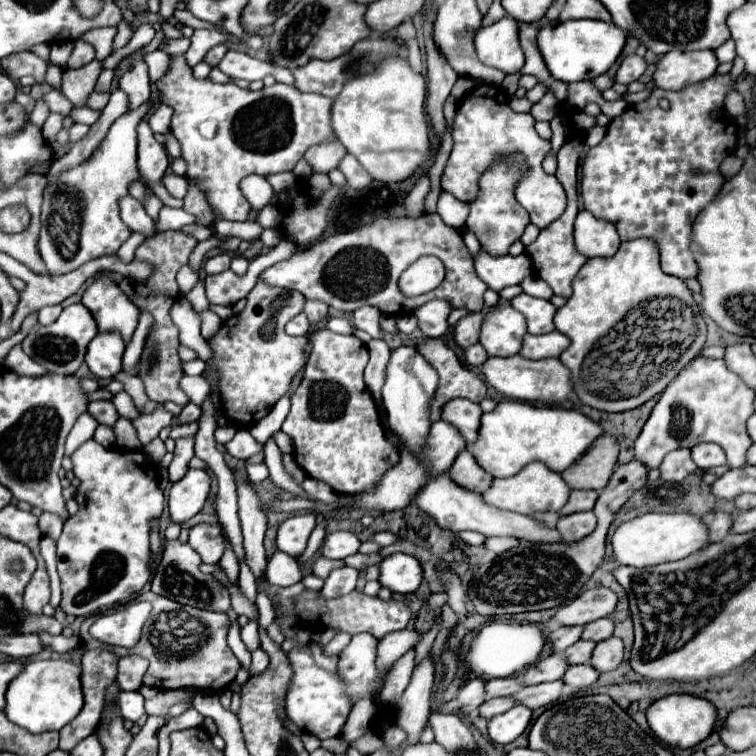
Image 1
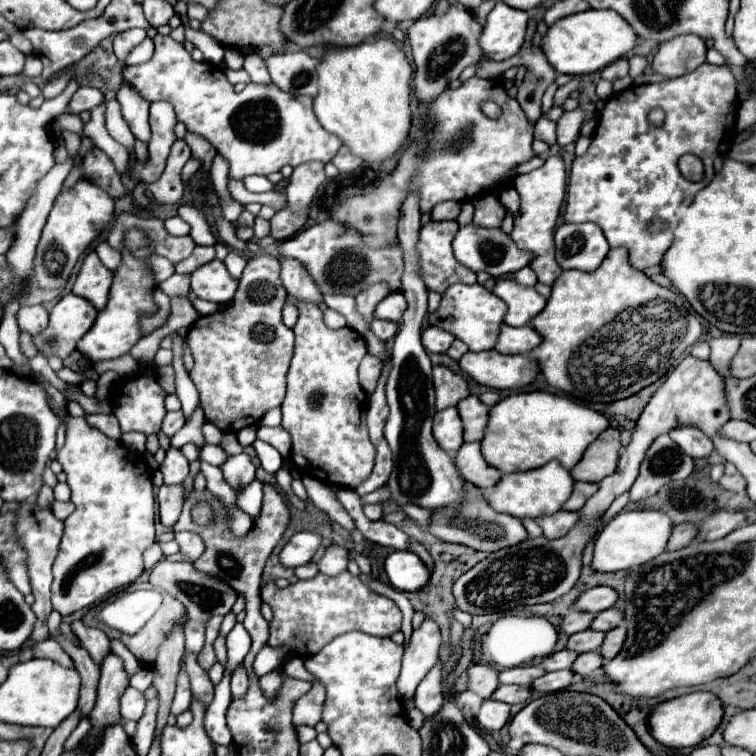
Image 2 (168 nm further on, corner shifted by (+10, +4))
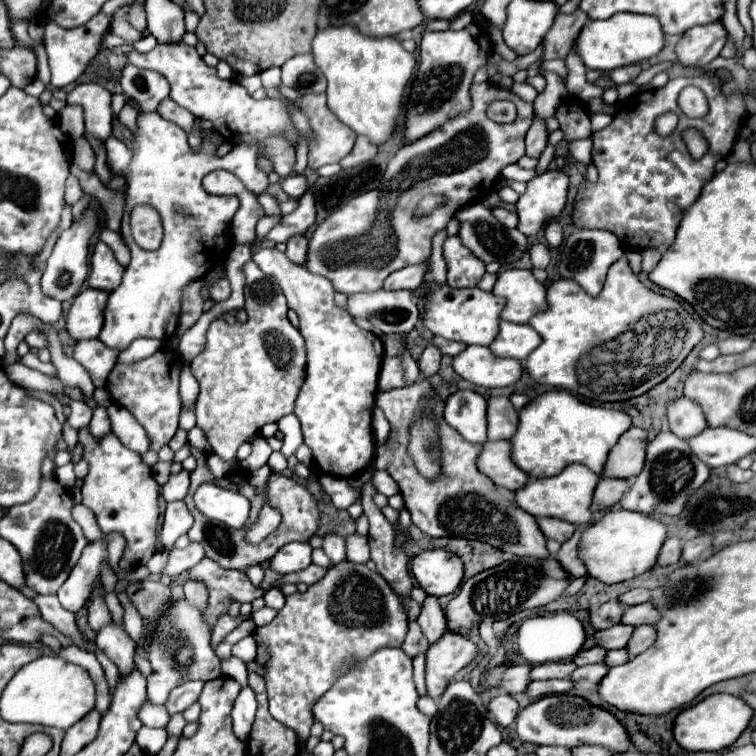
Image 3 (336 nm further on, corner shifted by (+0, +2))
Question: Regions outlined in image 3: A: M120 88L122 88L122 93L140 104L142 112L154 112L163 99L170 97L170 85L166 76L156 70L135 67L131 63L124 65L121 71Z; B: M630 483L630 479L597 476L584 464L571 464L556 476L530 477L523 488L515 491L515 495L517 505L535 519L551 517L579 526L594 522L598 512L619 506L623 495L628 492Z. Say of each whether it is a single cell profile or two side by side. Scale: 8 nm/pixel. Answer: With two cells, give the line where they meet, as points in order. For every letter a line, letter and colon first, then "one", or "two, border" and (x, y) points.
A: one
B: two, border (600, 477), (596, 483), (590, 504), (590, 509), (596, 516)

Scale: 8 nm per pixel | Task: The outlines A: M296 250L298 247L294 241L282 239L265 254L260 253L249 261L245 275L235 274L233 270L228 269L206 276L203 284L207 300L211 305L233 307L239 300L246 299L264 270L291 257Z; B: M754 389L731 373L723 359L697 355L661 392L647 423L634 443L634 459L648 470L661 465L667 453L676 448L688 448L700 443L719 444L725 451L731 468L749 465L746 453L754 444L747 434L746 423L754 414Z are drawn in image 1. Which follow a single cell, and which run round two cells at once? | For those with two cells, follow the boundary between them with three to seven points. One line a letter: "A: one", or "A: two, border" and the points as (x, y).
A: one
B: one

